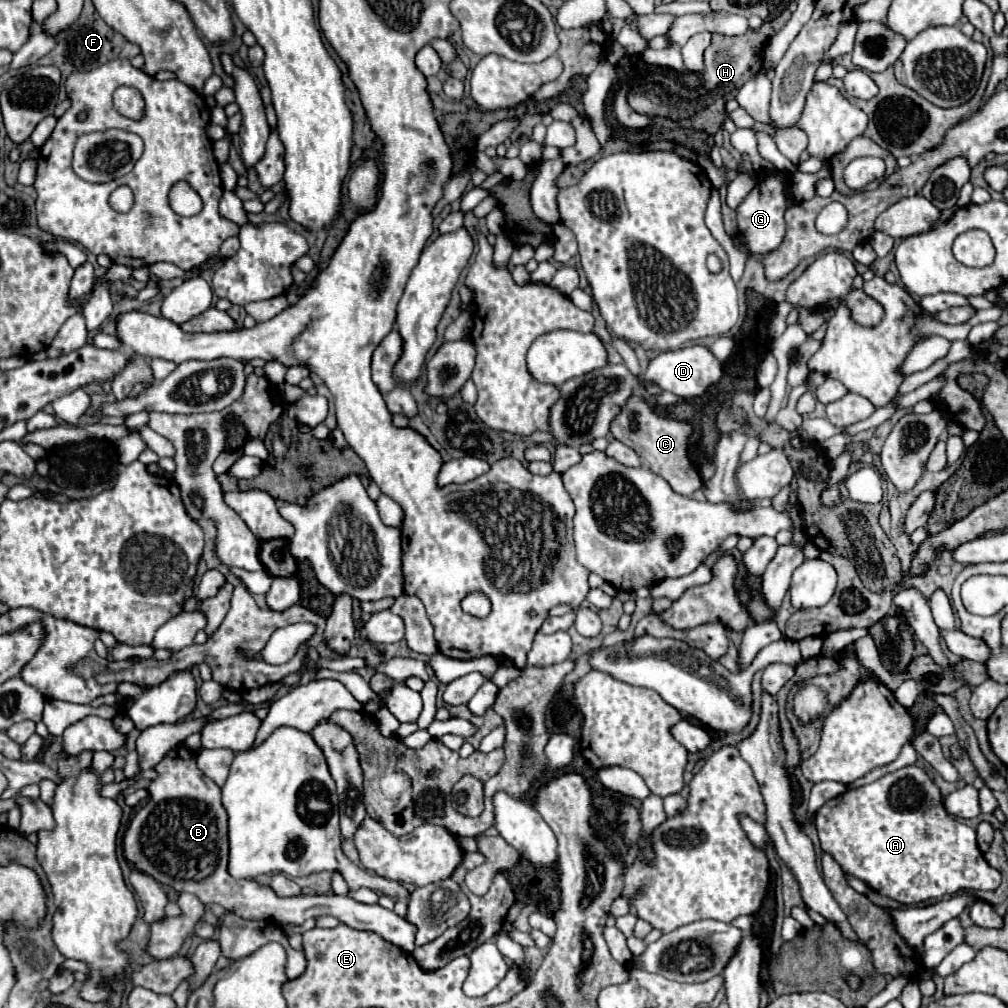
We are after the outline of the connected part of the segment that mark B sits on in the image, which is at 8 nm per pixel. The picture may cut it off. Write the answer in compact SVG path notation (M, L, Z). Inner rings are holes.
M183 745L169 751L155 771L157 777L147 787L149 801L133 815L123 837L125 857L137 869L163 885L171 885L177 893L193 893L203 905L221 905L245 919L273 919L277 927L289 927L301 925L315 915L333 915L353 929L381 935L407 953L415 949L415 925L381 905L365 905L339 895L299 895L283 899L271 887L259 885L253 879L233 879L227 871L229 841L221 787L197 769L195 753Z

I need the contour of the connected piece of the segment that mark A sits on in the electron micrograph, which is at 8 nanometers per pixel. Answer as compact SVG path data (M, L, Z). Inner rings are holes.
M915 765L893 771L859 789L849 789L843 795L827 801L815 815L815 827L819 831L821 849L831 853L845 873L859 877L873 891L901 905L917 905L927 899L955 895L959 891L997 889L1001 883L1001 873L985 861L977 847L975 829L959 819L953 819L945 811L939 787L923 769Z

